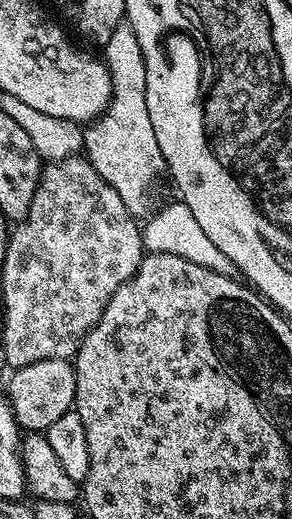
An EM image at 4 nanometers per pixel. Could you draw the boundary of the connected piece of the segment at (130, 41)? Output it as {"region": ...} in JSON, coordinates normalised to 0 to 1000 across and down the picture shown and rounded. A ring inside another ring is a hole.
{"region":[[[432,42],[387,58],[346,100],[380,152],[380,193],[349,224],[308,233],[288,252],[281,291],[318,328],[332,328],[332,335],[346,335],[346,343],[414,374],[428,405],[466,420],[490,420],[524,401],[503,368],[541,351],[545,337],[562,337],[572,320],[551,281],[538,281],[538,258],[524,258],[510,204],[497,204],[497,104],[483,104],[483,81],[469,81],[469,66],[455,66]]]}

